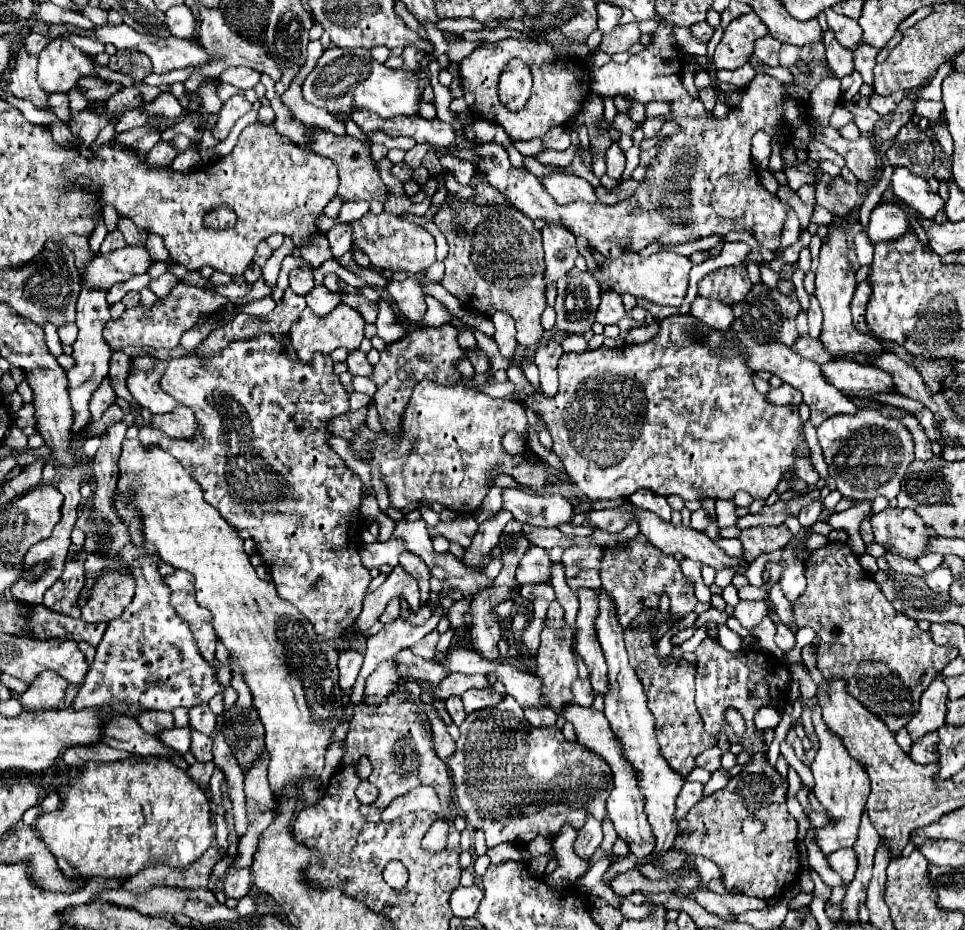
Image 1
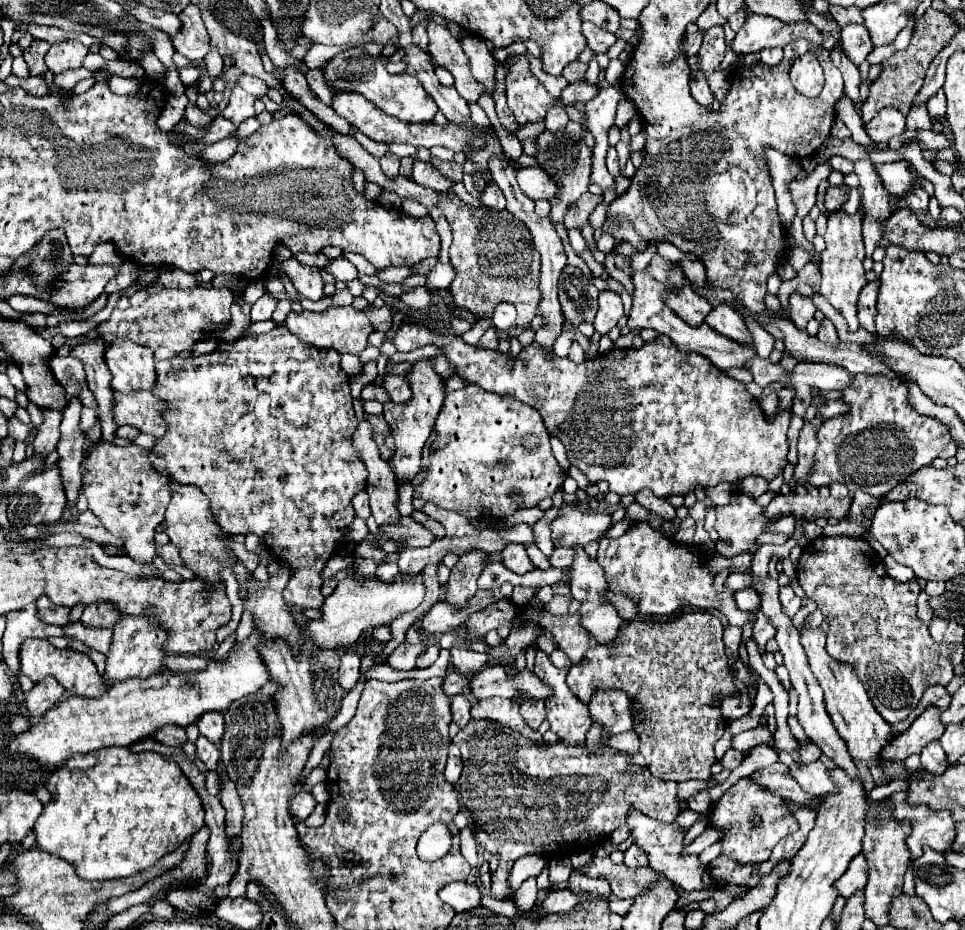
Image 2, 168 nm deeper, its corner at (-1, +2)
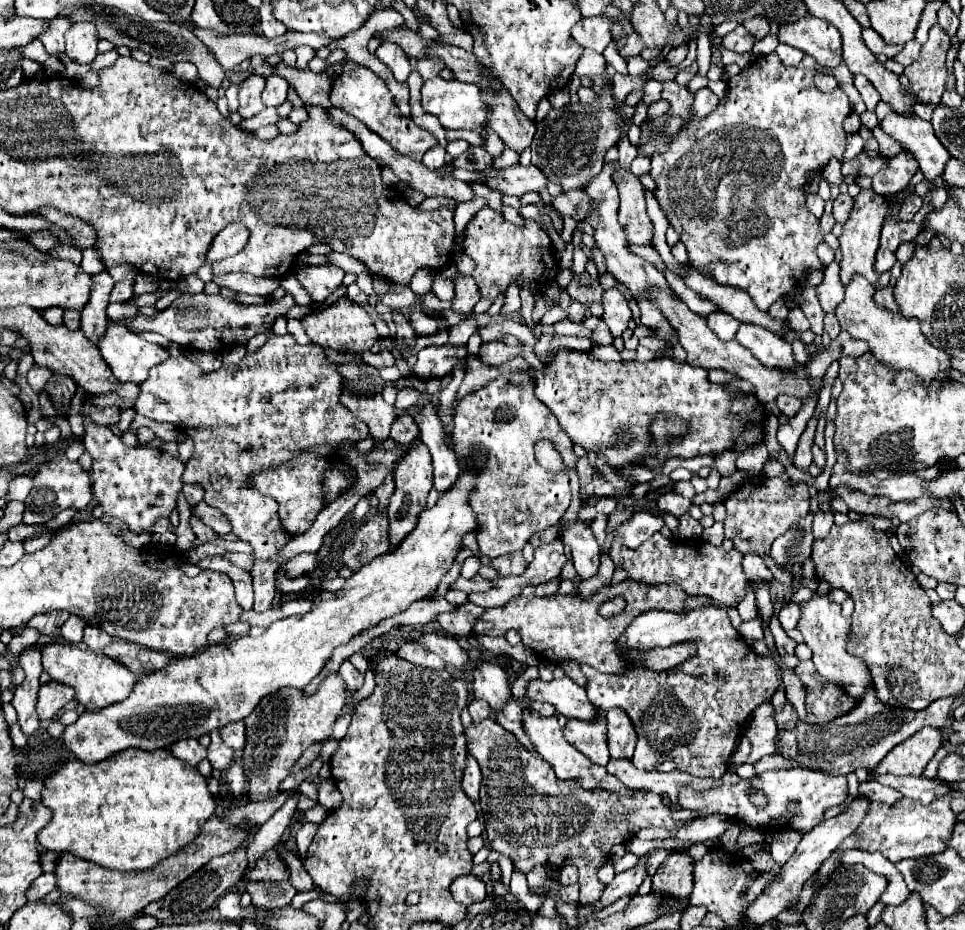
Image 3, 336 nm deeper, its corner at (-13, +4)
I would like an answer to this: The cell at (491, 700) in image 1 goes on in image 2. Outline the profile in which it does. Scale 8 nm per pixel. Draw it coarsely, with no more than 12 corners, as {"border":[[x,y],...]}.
{"border":[[482,699],[470,707],[472,719],[490,719],[542,743],[518,713],[514,699]]}

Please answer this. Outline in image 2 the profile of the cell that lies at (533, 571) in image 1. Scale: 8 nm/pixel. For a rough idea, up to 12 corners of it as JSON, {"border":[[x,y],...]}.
{"border":[[508,545],[504,563],[518,575],[536,569],[524,545]]}

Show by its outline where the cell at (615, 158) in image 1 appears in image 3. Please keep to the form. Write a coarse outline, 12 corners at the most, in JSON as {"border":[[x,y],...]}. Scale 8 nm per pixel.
{"border":[[628,137],[618,141],[620,167],[630,169],[636,147]]}

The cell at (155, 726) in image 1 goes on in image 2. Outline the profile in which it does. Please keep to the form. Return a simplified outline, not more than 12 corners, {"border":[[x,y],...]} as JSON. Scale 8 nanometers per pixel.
{"border":[[164,725],[154,737],[174,747],[186,741],[184,727]]}

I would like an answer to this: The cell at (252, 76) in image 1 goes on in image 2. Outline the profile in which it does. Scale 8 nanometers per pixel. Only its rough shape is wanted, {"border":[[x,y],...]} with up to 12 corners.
{"border":[[242,73],[238,79],[244,91],[250,95],[264,97],[268,85],[254,75]]}

